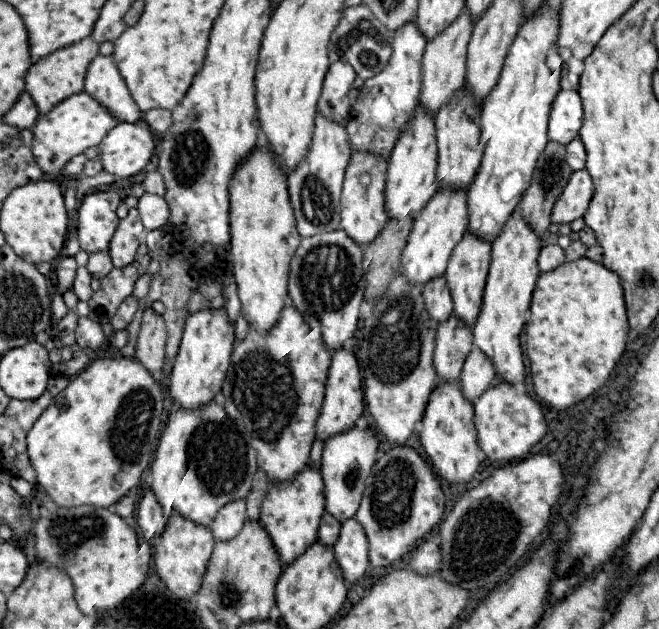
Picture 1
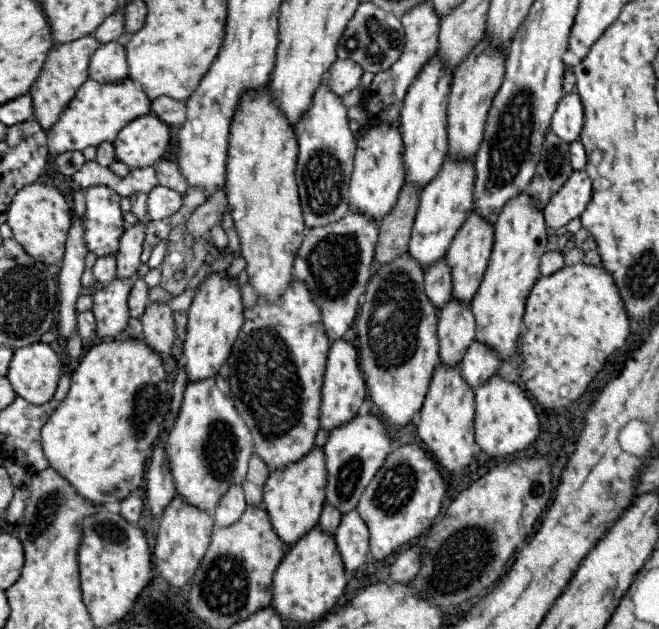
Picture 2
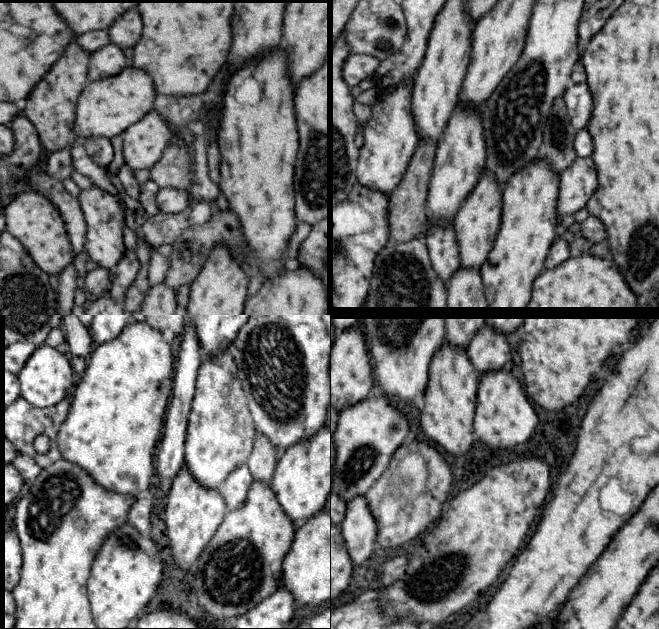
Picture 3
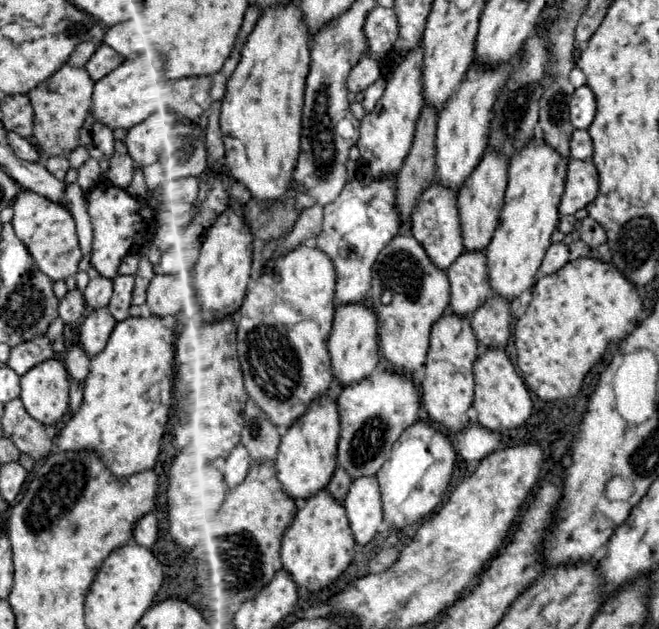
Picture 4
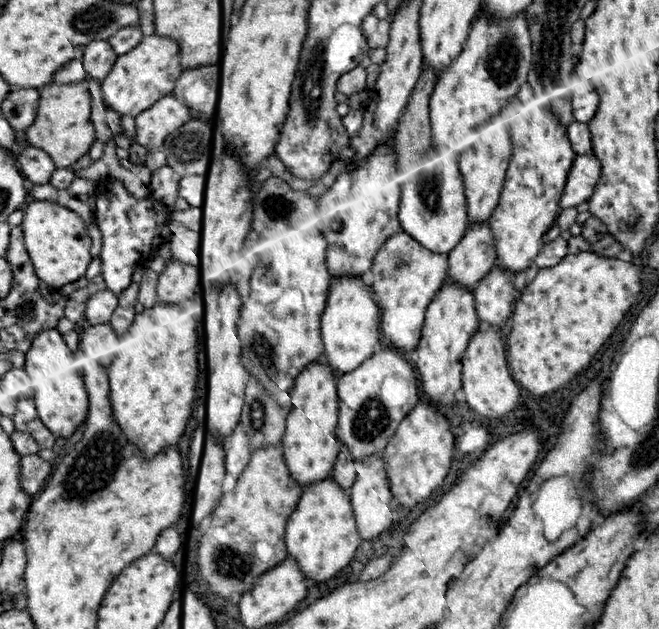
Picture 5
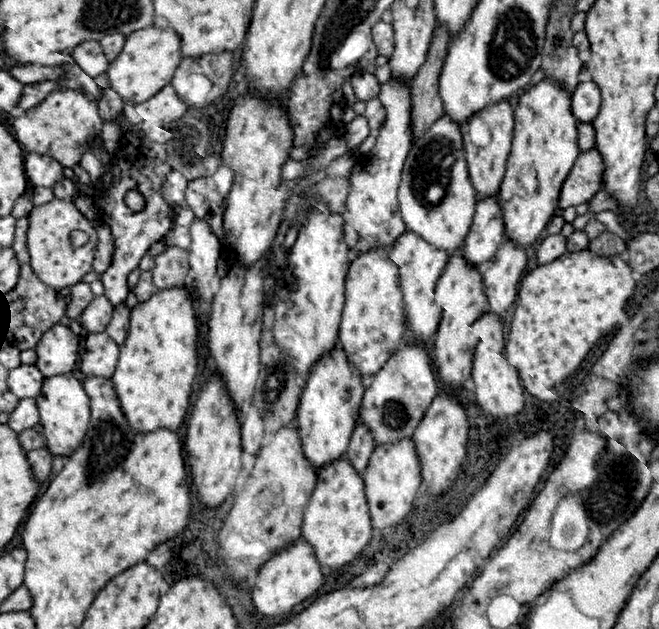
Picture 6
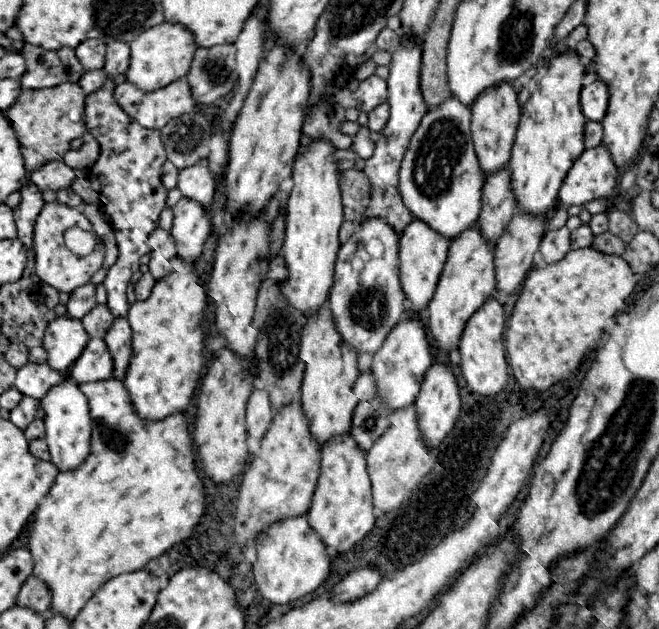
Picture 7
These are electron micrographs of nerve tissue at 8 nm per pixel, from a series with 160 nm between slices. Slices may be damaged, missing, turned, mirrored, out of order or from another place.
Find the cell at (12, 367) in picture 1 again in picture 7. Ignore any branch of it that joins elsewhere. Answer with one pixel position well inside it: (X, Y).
(67, 422)

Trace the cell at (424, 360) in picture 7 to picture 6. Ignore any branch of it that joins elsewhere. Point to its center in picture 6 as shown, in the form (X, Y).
(392, 407)

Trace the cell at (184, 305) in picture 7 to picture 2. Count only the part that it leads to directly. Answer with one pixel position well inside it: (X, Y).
(98, 439)

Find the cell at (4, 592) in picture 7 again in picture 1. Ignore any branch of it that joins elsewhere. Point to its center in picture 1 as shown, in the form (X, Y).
(9, 565)

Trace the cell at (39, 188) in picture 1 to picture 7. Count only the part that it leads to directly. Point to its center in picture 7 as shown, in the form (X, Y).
(55, 265)

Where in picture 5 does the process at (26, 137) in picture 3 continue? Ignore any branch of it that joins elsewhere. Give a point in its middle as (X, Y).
(20, 107)

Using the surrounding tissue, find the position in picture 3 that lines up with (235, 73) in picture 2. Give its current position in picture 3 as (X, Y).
(232, 76)

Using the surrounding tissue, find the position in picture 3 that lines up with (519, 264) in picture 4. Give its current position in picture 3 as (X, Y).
(523, 259)

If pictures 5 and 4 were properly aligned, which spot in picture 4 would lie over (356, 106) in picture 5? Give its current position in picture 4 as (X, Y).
(367, 106)

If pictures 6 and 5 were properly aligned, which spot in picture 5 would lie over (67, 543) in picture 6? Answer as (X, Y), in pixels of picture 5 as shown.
(75, 542)

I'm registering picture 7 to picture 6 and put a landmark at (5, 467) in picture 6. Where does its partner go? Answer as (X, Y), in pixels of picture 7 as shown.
(3, 466)

